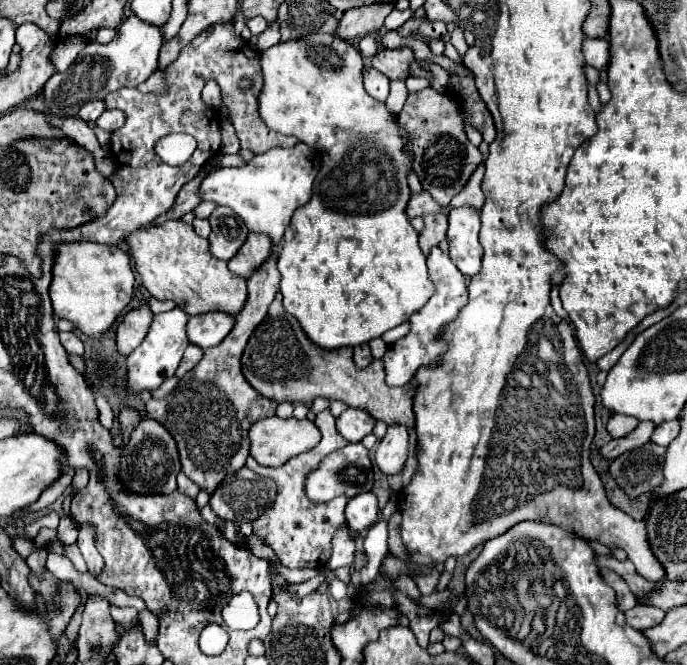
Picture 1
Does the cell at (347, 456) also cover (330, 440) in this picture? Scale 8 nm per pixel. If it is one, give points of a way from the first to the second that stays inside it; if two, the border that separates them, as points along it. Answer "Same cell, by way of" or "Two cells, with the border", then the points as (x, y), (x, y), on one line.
Two cells, with the border (348, 443), (340, 450), (327, 454), (321, 460), (321, 463), (305, 476), (305, 492)

